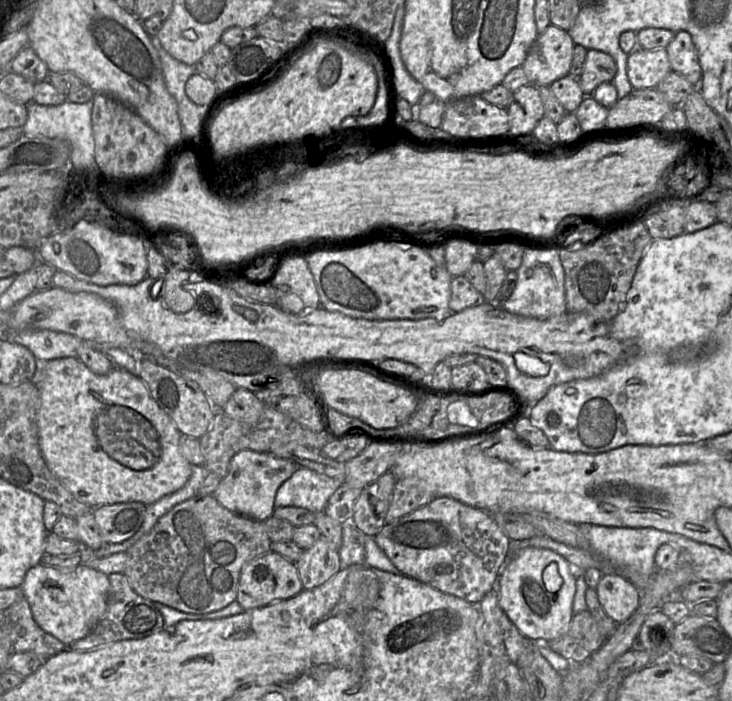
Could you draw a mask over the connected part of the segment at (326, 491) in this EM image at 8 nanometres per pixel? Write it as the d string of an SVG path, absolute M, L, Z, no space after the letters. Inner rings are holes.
M299 467L277 490L274 505L301 507L315 514L324 511L330 497L342 485L325 474Z

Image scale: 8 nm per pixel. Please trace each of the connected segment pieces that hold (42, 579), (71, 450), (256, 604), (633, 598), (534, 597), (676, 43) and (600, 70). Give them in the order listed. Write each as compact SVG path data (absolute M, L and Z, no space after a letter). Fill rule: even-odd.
M39 563L27 571L20 588L36 623L66 646L87 636L107 609L108 576L82 563L75 568L66 569Z
M76 357L54 359L40 365L41 381L40 385L36 386L40 397L40 406L37 413L40 450L52 474L79 502L91 508L126 502L140 502L150 505L162 497L179 490L186 484L192 473L192 465L184 457L180 449L182 434L170 416L152 398L147 386L140 377L119 367L113 368L106 375L97 375Z
M269 551L243 566L236 601L244 610L252 610L292 598L302 589L296 564L278 553Z
M603 574L595 590L602 608L617 625L628 620L638 608L639 589L620 575Z
M534 547L518 551L502 568L497 590L500 607L526 638L540 644L568 631L576 592L575 569L556 552Z
M686 31L676 32L665 49L671 70L682 75L694 86L698 86L702 71L691 35Z
M588 50L582 74L578 78L584 95L591 96L601 83L612 82L616 72L616 63L610 55L598 50Z

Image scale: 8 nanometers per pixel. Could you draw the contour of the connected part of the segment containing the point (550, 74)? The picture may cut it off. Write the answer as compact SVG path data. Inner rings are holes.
M549 24L545 31L538 35L521 65L529 84L550 86L556 80L569 75L573 58L574 42L569 33L557 26Z

